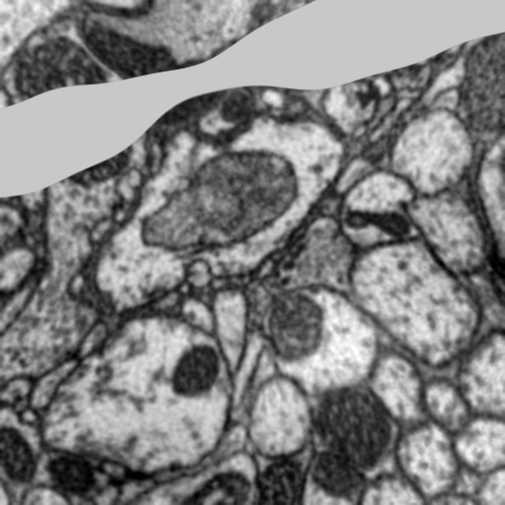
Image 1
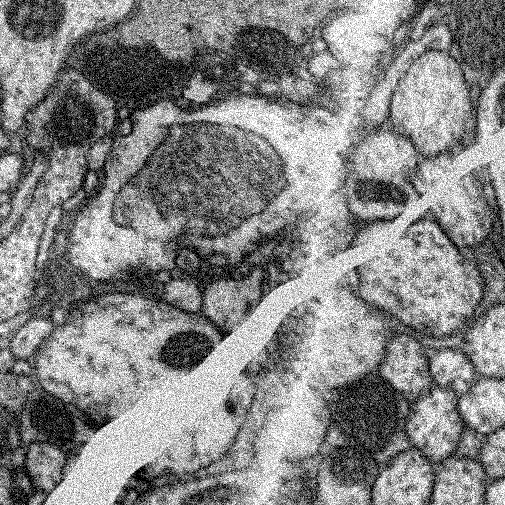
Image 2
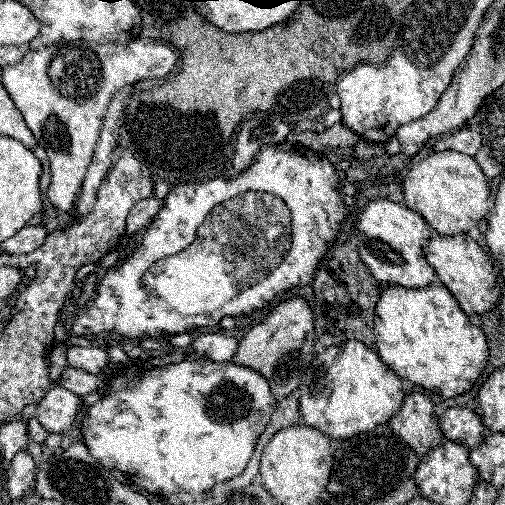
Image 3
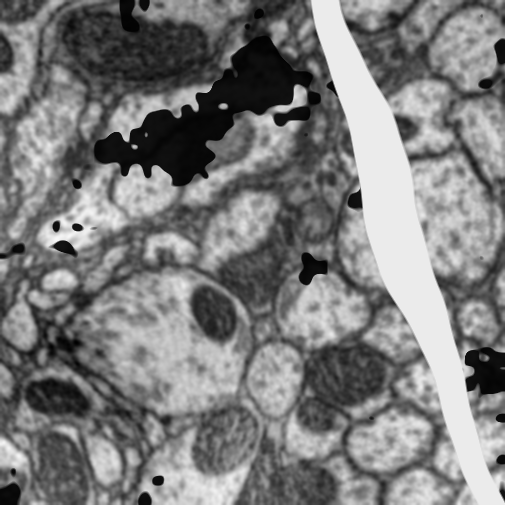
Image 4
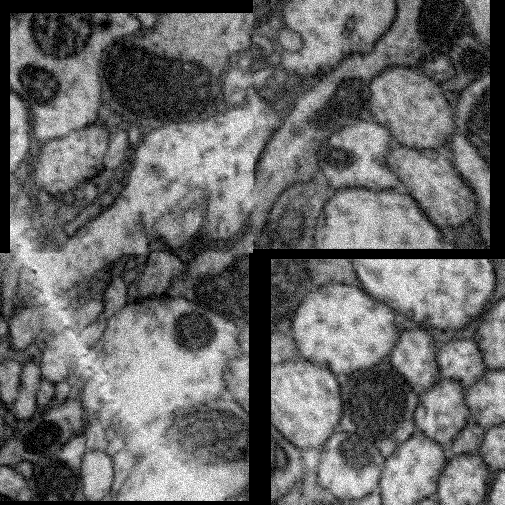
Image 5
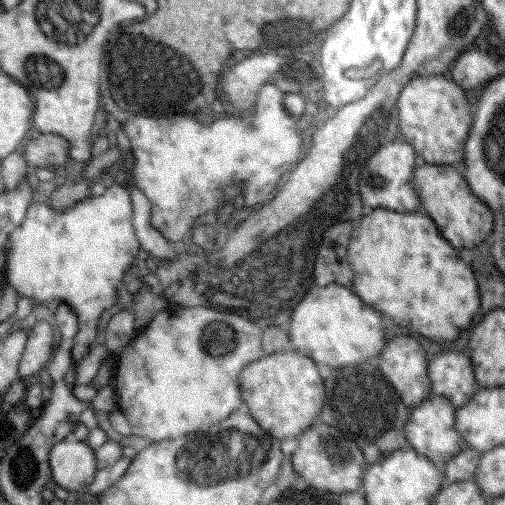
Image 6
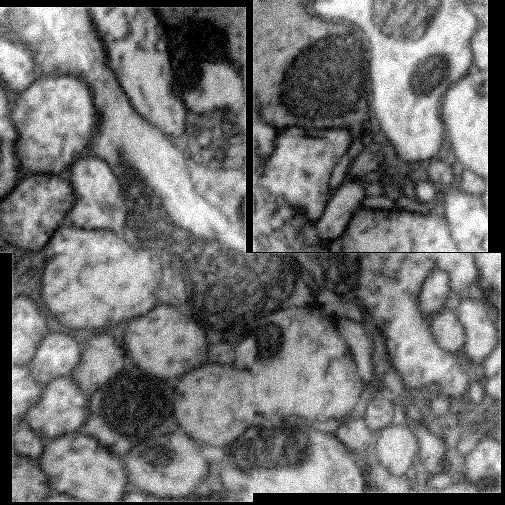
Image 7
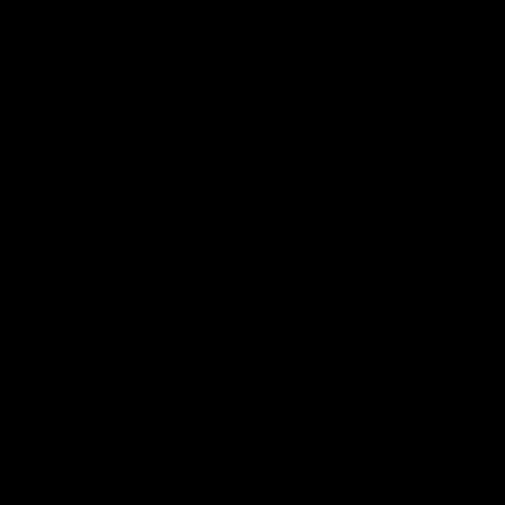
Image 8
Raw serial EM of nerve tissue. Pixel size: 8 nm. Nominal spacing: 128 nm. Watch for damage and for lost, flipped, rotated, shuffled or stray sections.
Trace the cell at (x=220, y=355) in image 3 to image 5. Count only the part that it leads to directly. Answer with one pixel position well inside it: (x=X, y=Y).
(x=162, y=270)

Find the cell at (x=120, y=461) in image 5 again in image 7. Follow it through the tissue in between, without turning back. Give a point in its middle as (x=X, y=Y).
(x=355, y=435)

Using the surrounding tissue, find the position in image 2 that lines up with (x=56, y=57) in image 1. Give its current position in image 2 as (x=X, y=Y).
(x=65, y=98)

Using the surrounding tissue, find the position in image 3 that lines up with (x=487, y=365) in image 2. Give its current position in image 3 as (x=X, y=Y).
(x=495, y=424)

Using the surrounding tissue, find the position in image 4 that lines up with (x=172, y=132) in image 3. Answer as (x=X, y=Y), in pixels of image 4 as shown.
(x=131, y=41)

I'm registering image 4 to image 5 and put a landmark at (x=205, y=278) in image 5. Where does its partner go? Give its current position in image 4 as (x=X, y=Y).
(x=212, y=252)

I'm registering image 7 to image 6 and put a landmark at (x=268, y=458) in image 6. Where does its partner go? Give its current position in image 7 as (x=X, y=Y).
(x=240, y=465)

